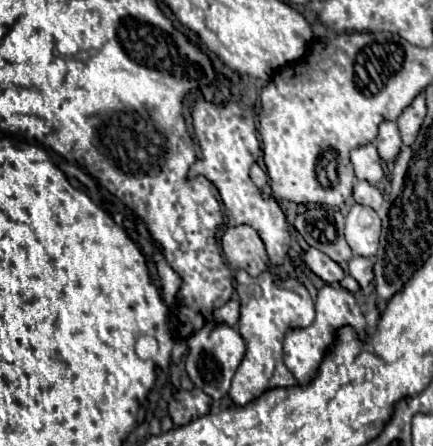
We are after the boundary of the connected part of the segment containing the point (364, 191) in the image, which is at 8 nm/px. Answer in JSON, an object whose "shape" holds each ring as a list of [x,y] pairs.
{"shape":[[[358,180],[358,182],[354,184],[352,196],[354,196],[354,200],[356,200],[358,204],[364,204],[364,206],[374,208],[374,211],[382,217],[381,220],[388,217],[387,208],[384,208],[386,204],[384,204],[385,200],[382,198],[382,192],[380,192],[376,186],[372,186],[370,182]]]}

